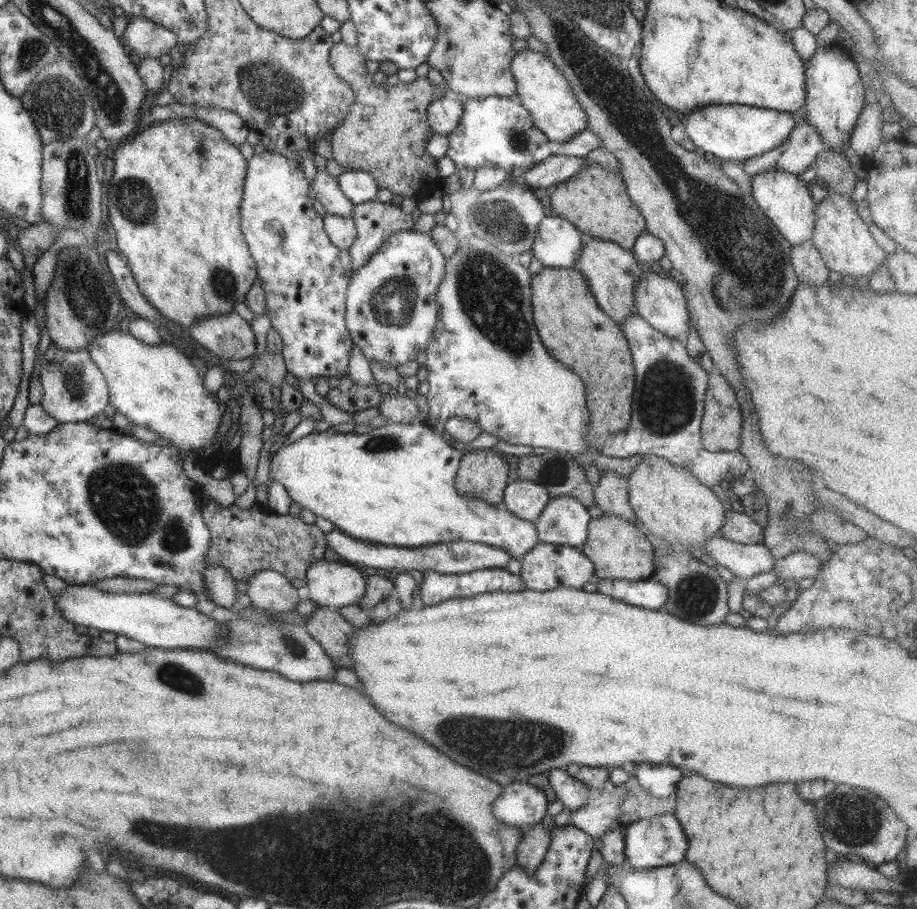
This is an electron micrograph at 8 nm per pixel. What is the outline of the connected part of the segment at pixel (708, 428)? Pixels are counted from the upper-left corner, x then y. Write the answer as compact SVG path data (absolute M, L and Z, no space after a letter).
M720 374L708 375L703 399L701 444L713 453L732 452L741 444L741 408L735 392Z

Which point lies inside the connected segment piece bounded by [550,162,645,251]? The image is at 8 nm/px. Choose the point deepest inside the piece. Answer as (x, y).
(595, 201)

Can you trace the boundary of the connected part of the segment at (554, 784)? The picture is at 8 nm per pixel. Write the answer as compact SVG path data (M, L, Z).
M551 769L547 772L547 780L557 800L569 811L583 807L591 794L589 789L571 778L564 769Z

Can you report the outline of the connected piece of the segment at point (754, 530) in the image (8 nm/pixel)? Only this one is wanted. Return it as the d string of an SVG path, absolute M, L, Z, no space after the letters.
M727 511L718 536L741 544L753 544L763 540L763 532L763 528L745 513Z

